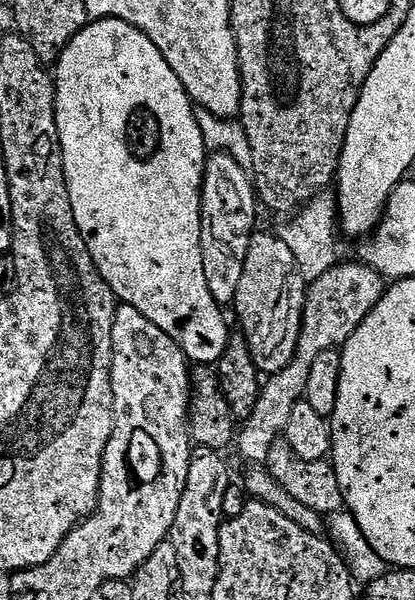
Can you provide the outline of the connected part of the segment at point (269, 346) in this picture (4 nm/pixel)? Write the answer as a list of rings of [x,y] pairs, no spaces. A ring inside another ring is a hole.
[[[262,233],[251,237],[232,310],[242,322],[241,334],[246,336],[250,356],[254,358],[259,372],[272,376],[292,361],[302,332],[302,310],[306,304],[307,286],[307,280],[303,279],[296,265],[296,257],[292,257],[292,249],[284,245],[281,237]]]

